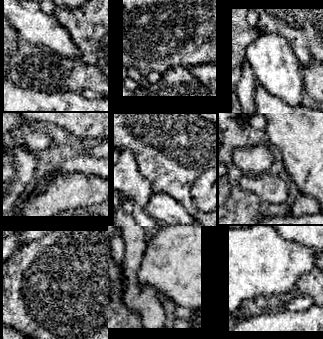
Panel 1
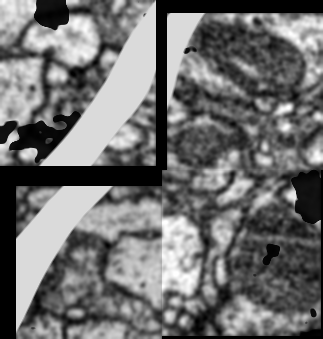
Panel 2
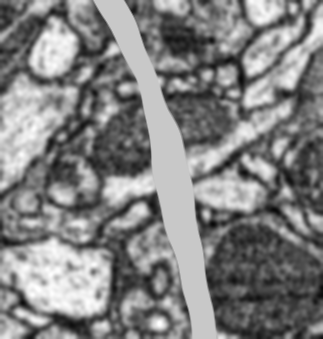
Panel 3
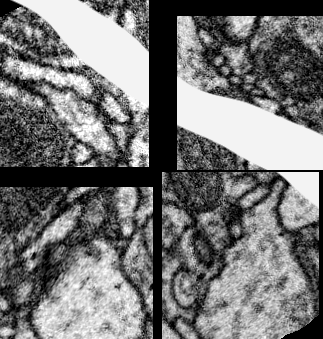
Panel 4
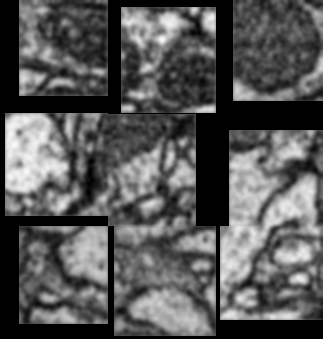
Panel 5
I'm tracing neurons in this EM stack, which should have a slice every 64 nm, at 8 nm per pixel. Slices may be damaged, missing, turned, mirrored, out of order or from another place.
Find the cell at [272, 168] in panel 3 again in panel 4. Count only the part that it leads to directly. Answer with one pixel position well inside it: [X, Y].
[114, 110]

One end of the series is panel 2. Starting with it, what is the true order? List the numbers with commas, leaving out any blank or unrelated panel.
2, 5, 1, 4, 3

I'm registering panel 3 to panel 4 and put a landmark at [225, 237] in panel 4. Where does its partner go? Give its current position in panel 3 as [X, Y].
[56, 146]

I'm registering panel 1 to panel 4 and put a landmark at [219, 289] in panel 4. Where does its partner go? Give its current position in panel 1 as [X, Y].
[294, 163]

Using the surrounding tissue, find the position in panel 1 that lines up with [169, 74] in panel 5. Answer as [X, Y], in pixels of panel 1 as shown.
[61, 65]

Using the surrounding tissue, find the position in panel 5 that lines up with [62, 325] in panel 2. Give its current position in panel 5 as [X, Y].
[27, 314]

